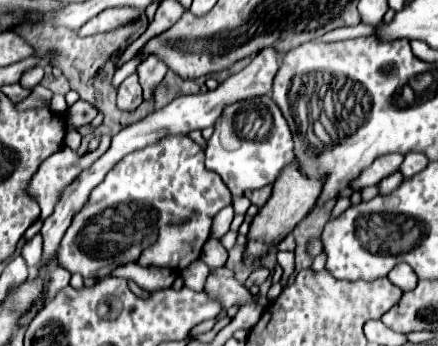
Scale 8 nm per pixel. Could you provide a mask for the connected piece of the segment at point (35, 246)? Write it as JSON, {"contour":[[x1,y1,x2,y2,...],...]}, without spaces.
{"contour":[[38,232,32,240,28,240,22,248,22,256,26,258,26,264,34,268,42,260,42,234]]}

